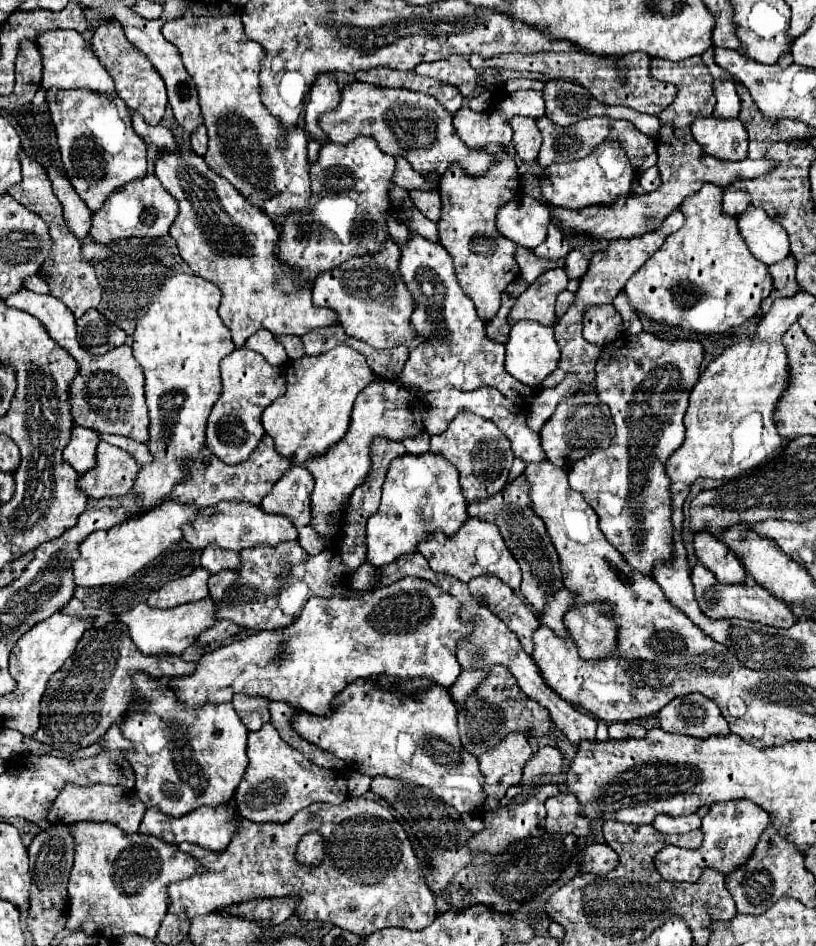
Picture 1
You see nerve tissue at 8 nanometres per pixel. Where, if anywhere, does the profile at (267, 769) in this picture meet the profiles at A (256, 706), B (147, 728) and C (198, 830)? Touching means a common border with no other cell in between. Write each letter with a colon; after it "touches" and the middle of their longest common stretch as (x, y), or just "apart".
A: touches (260, 726)
B: touches (246, 766)
C: touches (238, 812)

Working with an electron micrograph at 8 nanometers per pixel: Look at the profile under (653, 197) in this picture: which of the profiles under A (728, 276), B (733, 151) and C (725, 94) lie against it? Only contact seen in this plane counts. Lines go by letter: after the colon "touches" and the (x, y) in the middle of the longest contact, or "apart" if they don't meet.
A: touches (698, 190)
B: touches (702, 148)
C: touches (714, 97)

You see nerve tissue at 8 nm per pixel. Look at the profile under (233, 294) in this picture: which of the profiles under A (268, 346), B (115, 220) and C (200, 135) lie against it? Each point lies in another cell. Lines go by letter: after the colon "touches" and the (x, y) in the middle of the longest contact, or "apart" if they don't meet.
A: touches (256, 331)
B: touches (170, 195)
C: touches (194, 151)

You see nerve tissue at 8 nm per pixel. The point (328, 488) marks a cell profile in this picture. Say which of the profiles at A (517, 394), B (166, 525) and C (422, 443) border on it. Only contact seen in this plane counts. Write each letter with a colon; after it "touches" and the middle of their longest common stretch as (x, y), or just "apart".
A: touches (400, 386)
B: apart
C: touches (413, 437)

